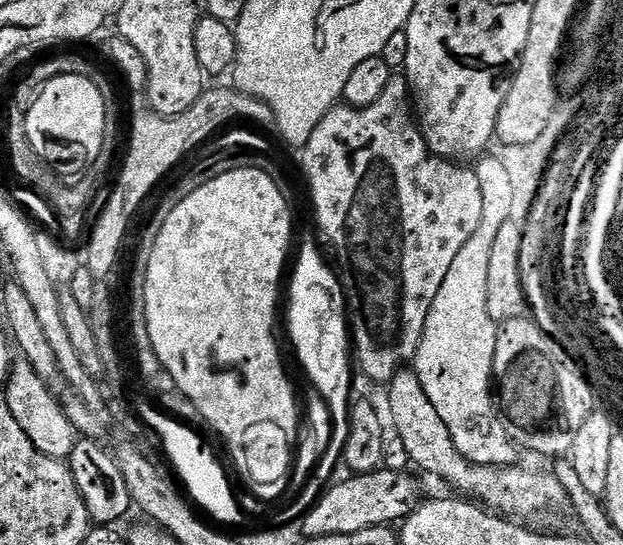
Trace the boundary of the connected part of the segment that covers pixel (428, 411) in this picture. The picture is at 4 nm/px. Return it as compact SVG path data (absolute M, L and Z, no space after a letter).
M416 371L396 372L389 380L388 387L396 439L401 439L401 448L415 467L446 480L451 487L461 491L458 493L462 497L472 498L486 509L517 522L533 522L529 520L545 516L548 512L557 512L568 505L567 494L552 471L532 472L522 466L476 464L463 458L451 438L451 430L447 430L447 422L443 422L443 418L439 418L439 410L431 406L431 398L427 398L427 390L423 390Z

